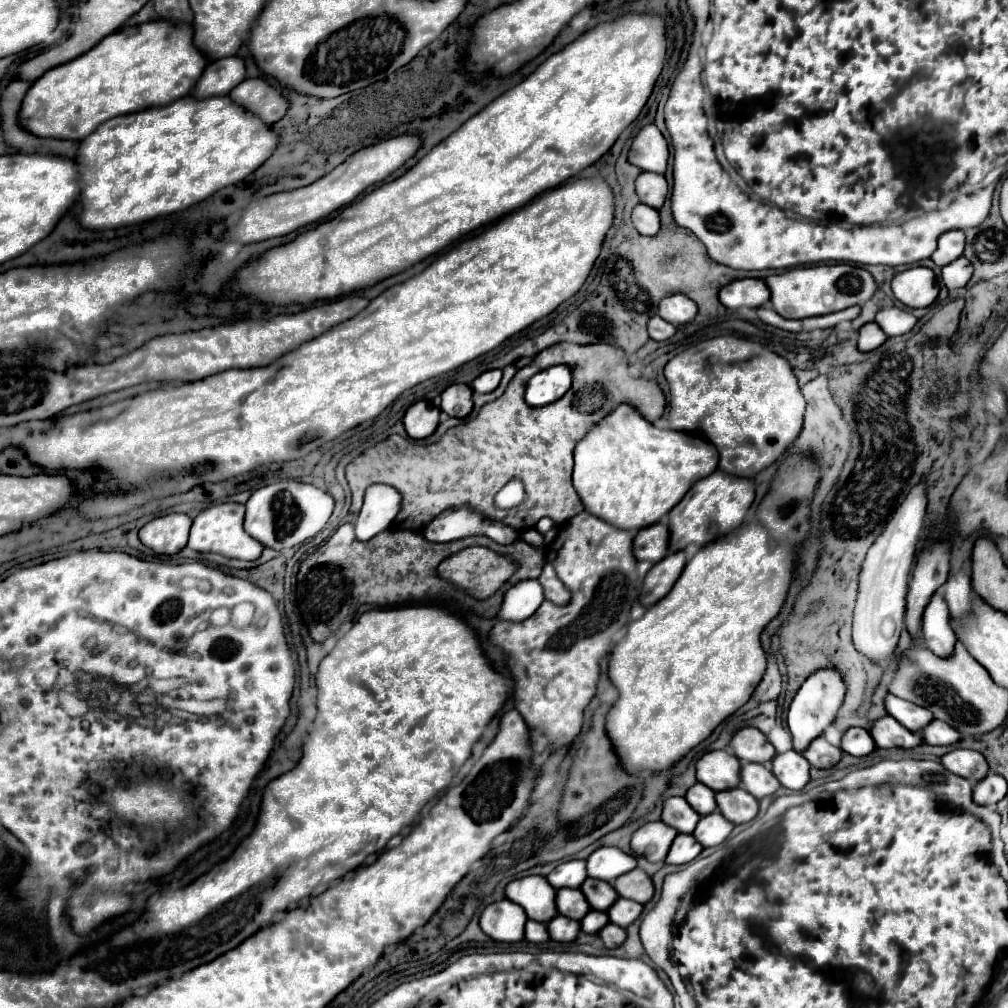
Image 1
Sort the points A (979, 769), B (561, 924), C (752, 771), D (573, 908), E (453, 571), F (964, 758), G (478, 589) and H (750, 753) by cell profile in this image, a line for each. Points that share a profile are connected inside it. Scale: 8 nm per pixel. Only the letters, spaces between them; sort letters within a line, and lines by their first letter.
A F
B
C
D
E G
H

